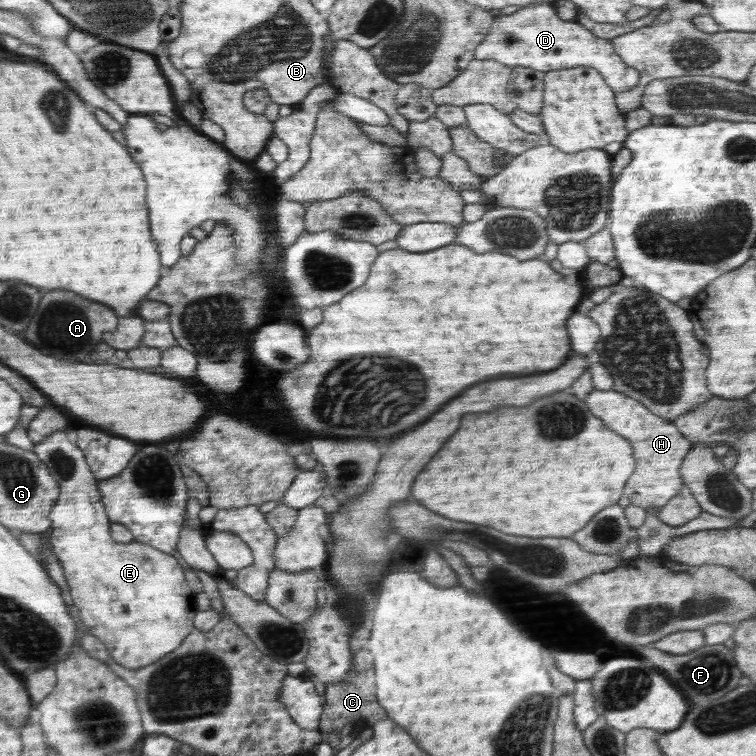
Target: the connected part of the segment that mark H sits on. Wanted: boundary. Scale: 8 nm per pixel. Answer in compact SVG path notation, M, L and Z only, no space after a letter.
M594 389L583 401L594 416L604 420L610 430L626 438L632 445L636 467L622 490L622 494L630 500L631 506L643 509L662 508L670 503L674 496L684 491L685 485L679 469L692 443L678 430L674 422L656 416L637 400L614 389Z

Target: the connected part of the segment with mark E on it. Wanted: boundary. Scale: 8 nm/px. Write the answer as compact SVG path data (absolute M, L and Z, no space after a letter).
M64 431L54 432L42 442L34 444L33 451L41 457L48 472L59 483L60 497L49 515L52 526L49 541L52 551L62 563L62 572L70 587L72 602L87 628L87 634L99 638L114 662L127 669L144 668L154 660L174 652L195 629L193 622L198 612L195 594L186 583L184 569L172 555L152 546L137 541L121 544L111 538L111 520L105 514L100 491L97 490L98 481L93 477L82 450L72 436Z

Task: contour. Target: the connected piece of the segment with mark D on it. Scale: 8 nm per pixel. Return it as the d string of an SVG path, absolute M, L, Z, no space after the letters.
M550 2L526 6L509 16L496 17L484 40L475 48L474 57L477 60L492 60L504 66L533 68L545 73L577 66L594 68L614 92L630 90L640 80L638 70L623 64L614 53L610 39L598 38L577 22L560 20Z

